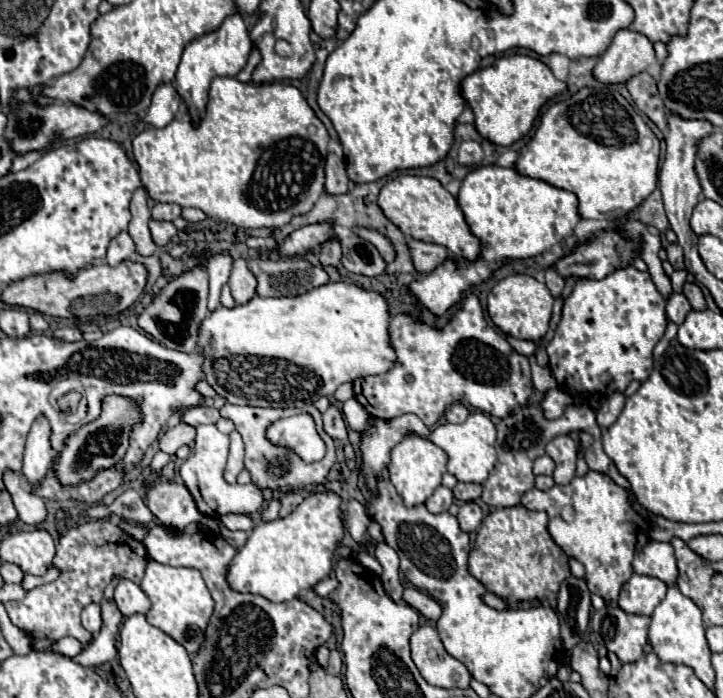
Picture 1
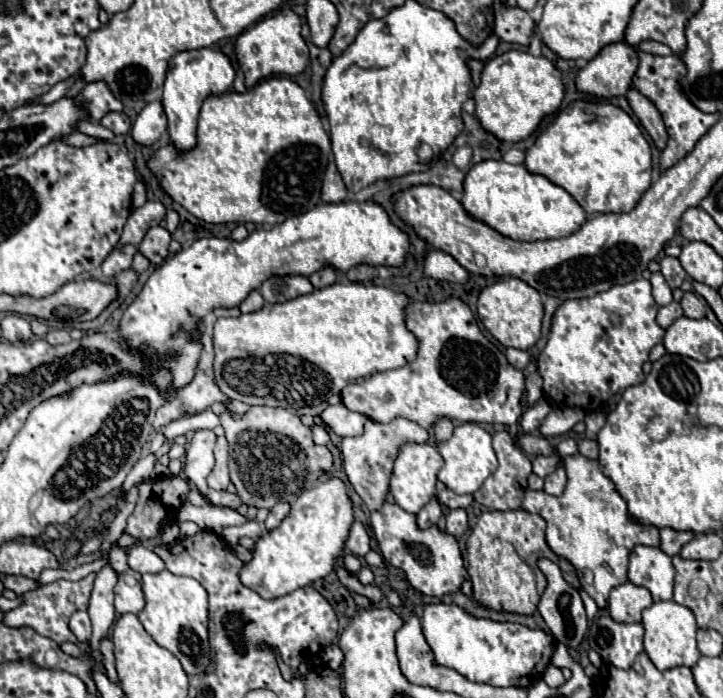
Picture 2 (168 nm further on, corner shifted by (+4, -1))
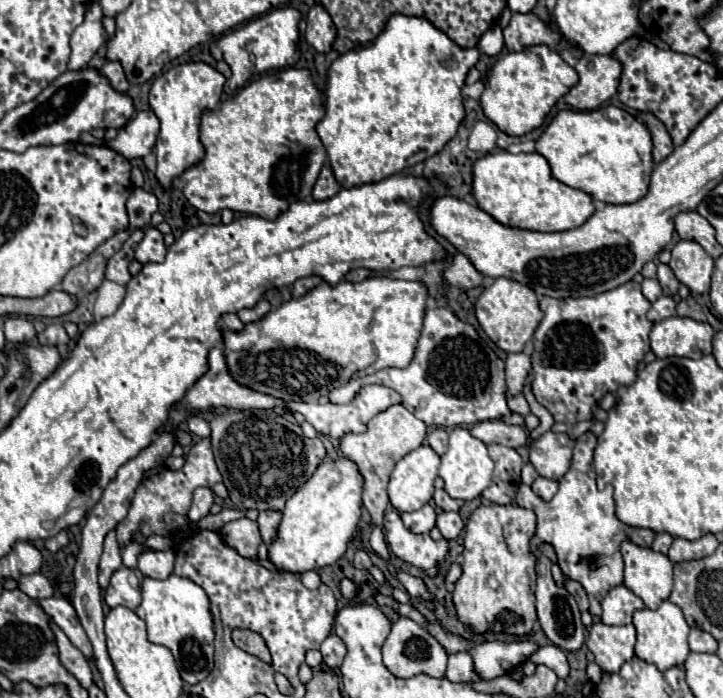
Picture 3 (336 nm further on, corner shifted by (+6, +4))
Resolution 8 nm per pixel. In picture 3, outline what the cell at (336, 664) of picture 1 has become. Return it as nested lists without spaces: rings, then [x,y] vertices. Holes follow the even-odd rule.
[[[330,634],[322,646],[320,646],[320,652],[322,652],[322,658],[324,662],[330,666],[330,668],[338,668],[346,656],[346,646],[344,642],[336,636],[336,634]]]

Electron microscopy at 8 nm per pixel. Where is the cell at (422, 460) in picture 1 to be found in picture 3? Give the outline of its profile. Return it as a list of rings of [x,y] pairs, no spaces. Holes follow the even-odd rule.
[[[428,444],[418,446],[398,460],[388,484],[392,506],[398,512],[414,512],[428,504],[434,494],[438,466],[440,456]]]

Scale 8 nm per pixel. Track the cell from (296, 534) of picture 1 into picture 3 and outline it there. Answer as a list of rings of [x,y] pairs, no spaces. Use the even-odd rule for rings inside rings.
[[[326,458],[312,478],[286,502],[278,534],[268,544],[268,560],[280,572],[304,574],[340,560],[360,522],[362,476],[348,458]]]

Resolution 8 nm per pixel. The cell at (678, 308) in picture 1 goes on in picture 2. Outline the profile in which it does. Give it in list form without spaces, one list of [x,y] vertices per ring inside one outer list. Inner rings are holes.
[[[672,301],[672,303],[668,303],[668,305],[664,305],[664,307],[658,309],[656,323],[658,323],[662,329],[666,329],[666,327],[670,327],[672,321],[676,321],[678,317],[682,317],[682,307],[680,307],[680,303]]]

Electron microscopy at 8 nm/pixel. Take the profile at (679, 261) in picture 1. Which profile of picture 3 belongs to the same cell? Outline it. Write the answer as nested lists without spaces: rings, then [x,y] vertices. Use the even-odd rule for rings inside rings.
[[[658,264],[658,282],[660,282],[664,294],[674,296],[678,292],[680,282],[678,282],[678,278],[674,276],[674,272],[672,272],[672,268],[668,264]]]

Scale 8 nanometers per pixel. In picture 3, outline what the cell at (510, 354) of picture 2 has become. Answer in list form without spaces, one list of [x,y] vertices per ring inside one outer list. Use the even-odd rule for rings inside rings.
[[[524,352],[508,354],[506,358],[506,386],[508,386],[508,396],[516,396],[522,392],[526,374],[530,370],[530,356]]]

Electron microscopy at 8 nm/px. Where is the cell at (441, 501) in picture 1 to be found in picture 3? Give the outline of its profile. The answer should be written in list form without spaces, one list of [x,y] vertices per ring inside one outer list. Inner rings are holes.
[[[426,504],[426,506],[422,506],[416,512],[402,514],[402,522],[404,522],[404,526],[410,532],[414,532],[414,534],[426,534],[436,524],[436,512],[434,512],[434,508],[430,504]]]

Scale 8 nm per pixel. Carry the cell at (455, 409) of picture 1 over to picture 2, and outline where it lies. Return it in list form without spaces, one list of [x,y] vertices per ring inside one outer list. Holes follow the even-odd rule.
[[[440,419],[434,425],[434,437],[438,443],[444,443],[446,439],[450,439],[452,431],[454,431],[454,423],[450,419]]]

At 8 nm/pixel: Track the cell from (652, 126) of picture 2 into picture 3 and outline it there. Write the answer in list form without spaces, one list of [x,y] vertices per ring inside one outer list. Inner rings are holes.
[[[640,112],[640,118],[642,122],[646,124],[646,128],[650,130],[652,134],[652,142],[654,142],[654,162],[658,164],[660,160],[664,160],[672,150],[674,150],[674,144],[672,144],[672,138],[670,134],[666,132],[664,124],[650,112]]]

